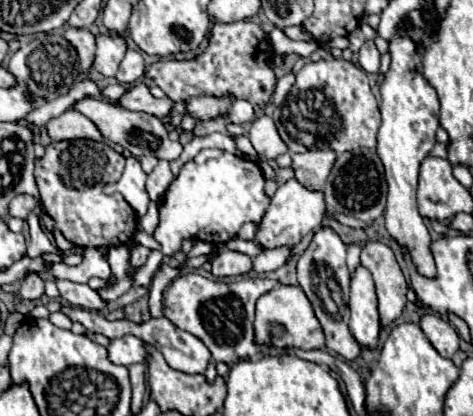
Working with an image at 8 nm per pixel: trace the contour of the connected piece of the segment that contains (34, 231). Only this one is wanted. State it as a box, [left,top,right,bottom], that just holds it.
[27,211,57,257]

